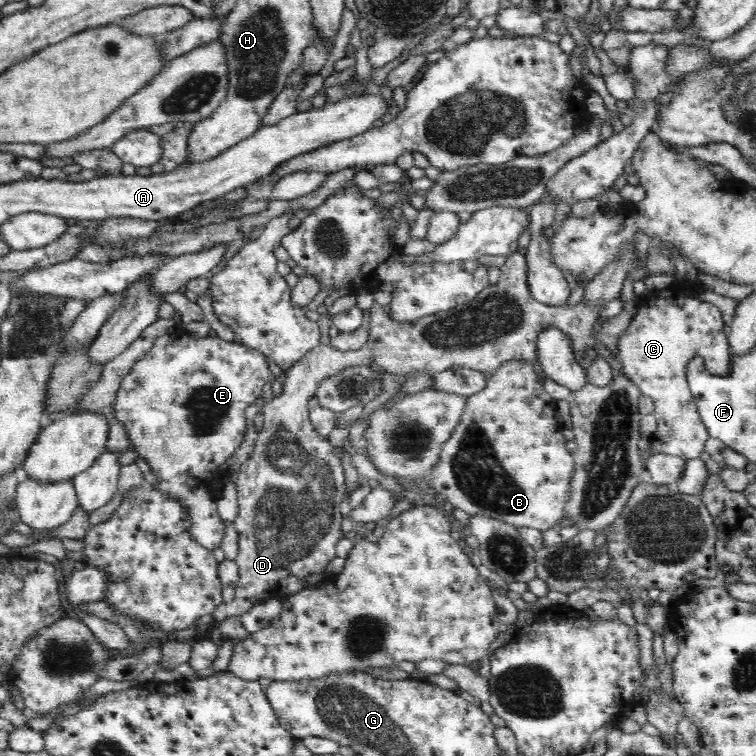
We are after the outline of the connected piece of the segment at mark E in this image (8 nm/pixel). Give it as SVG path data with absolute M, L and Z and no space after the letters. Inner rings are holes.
M176 328L154 338L150 350L130 368L116 392L114 414L130 439L131 450L144 458L160 480L152 484L152 488L182 505L187 536L208 550L220 547L225 533L225 523L217 511L215 499L220 486L210 484L220 472L218 466L242 444L246 430L246 408L262 396L262 386L271 379L267 357L259 350L240 341L224 341L218 336L192 338L192 334L184 328Z

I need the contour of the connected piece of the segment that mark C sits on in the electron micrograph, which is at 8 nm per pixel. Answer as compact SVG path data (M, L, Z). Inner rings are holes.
M674 281L666 289L642 297L638 301L637 314L617 339L622 372L640 389L642 396L653 401L653 414L657 420L657 430L651 436L650 448L646 452L640 451L642 470L638 474L638 483L650 481L649 470L645 466L653 454L695 459L705 451L706 441L710 437L689 389L686 366L690 358L703 357L706 368L723 377L730 372L731 352L720 310L698 296L687 294L700 287L692 281L681 284Z

